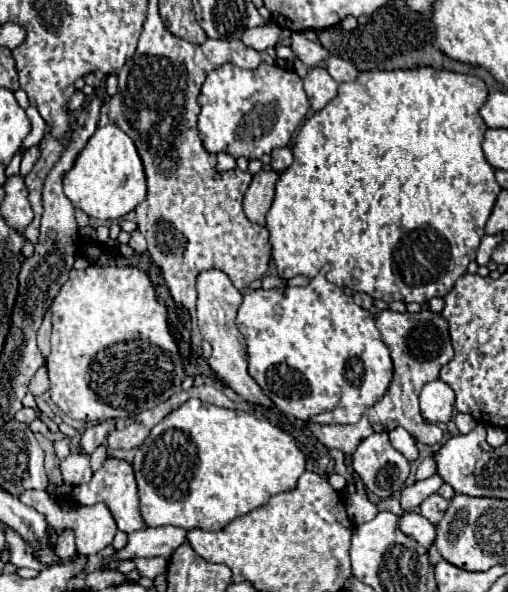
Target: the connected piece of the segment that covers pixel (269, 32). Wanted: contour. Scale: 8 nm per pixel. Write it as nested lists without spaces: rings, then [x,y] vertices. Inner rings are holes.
[[[271,21],[271,25],[261,25],[255,29],[247,29],[243,33],[243,43],[253,47],[255,51],[265,51],[267,47],[275,47],[281,39],[289,37],[291,31],[289,29],[281,29],[277,23]]]

